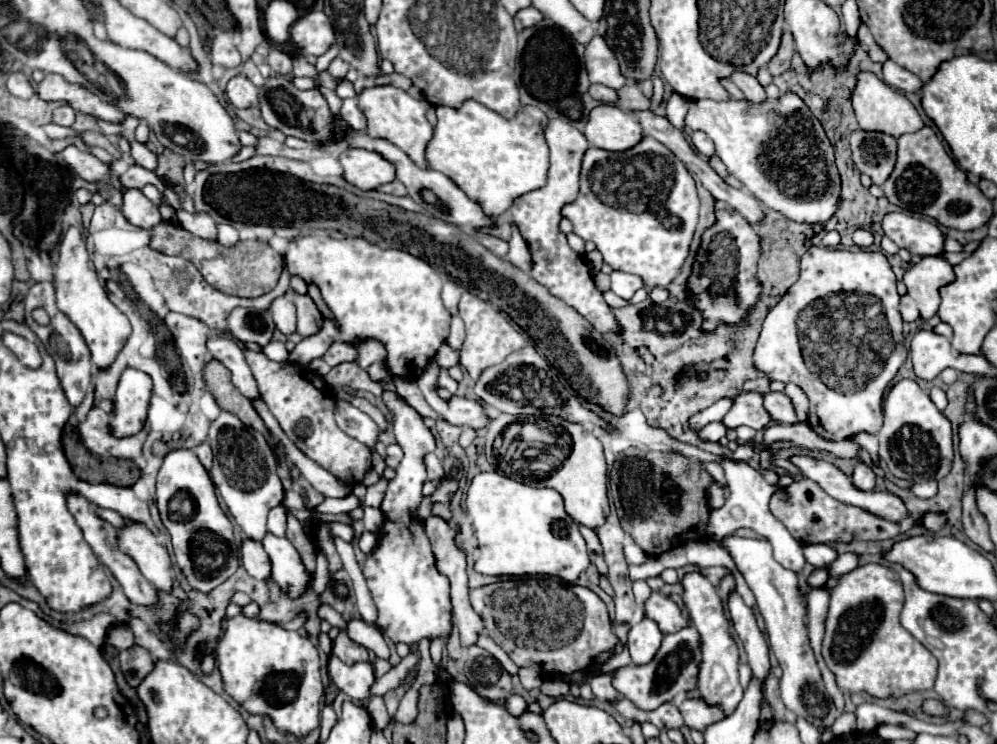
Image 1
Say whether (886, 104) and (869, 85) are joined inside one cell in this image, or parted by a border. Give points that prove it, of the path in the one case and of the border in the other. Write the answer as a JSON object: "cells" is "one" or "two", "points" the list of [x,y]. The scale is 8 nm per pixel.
{"cells":"one","points":[[874,99]]}

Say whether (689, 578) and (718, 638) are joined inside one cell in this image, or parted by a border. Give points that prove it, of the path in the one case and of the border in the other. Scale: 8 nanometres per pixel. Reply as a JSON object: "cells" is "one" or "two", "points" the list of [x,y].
{"cells":"one","points":[[695,610]]}

